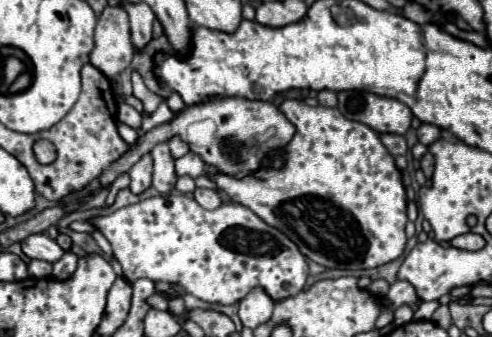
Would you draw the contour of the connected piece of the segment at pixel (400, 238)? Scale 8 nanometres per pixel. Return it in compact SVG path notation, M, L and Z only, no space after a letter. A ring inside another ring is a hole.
M285 100L285 102L279 106L279 110L281 110L281 112L295 124L295 128L297 128L293 140L291 140L289 146L287 146L285 166L283 166L281 170L267 170L267 168L263 168L263 170L259 170L255 176L237 180L237 178L231 178L231 176L219 174L217 170L213 170L211 166L207 166L197 154L187 152L183 158L175 160L177 176L187 174L187 176L191 176L191 178L197 178L197 176L205 174L205 176L213 178L213 180L217 182L219 190L223 190L233 202L251 208L251 210L253 210L259 218L263 218L269 226L275 226L275 228L279 228L281 232L285 232L285 234L299 246L299 250L301 250L301 254L303 254L305 258L309 258L309 260L313 260L313 262L317 262L317 264L321 264L321 266L325 266L325 268L337 268L337 270L361 270L361 268L363 268L363 270L369 270L369 268L377 268L377 266L383 266L383 264L387 264L387 262L397 260L397 258L403 254L405 244L407 244L407 236L405 236L407 196L405 196L405 188L403 188L403 182L401 182L401 172L399 172L397 166L395 166L395 158L393 158L393 156L387 152L387 148L381 144L381 138L377 136L377 132L373 132L373 130L367 128L365 124L347 120L337 108L325 108L325 106L315 106L315 108L311 108L311 106L307 106L305 102L301 102L301 100Z

